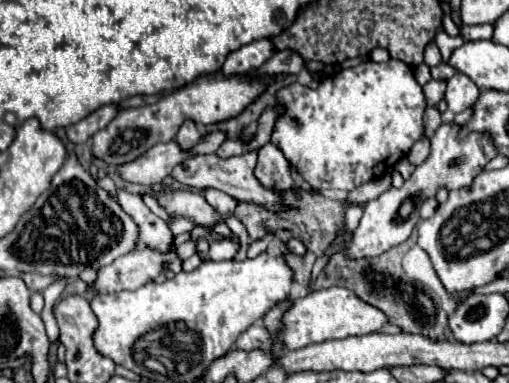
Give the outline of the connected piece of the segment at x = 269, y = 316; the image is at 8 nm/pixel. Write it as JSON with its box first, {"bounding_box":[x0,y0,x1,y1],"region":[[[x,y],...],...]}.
{"bounding_box":[262,299,292,333],"region":[[[290,299],[278,301],[278,303],[272,305],[272,309],[268,309],[268,313],[262,317],[264,327],[266,327],[270,333],[274,333],[276,329],[280,329],[280,313],[284,313],[284,309],[288,309],[288,305],[292,305]]]}

